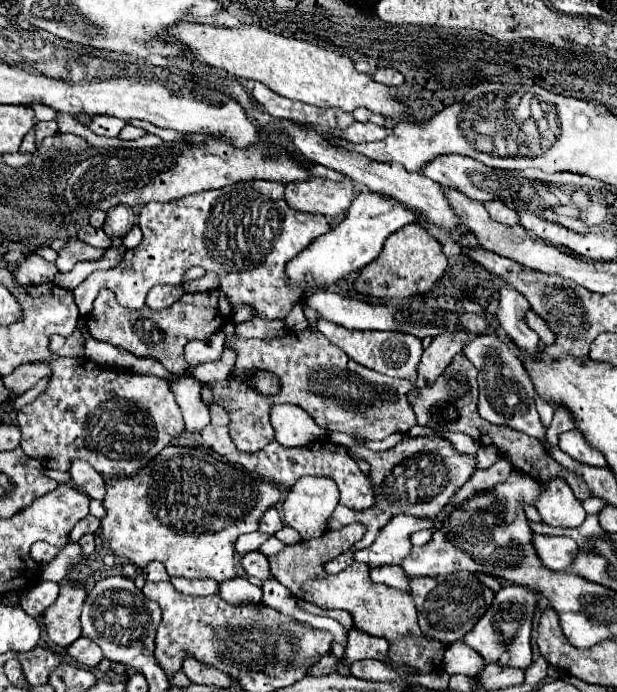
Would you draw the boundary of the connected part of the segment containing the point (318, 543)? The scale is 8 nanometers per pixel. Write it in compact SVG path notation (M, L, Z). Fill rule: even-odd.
M350 524L336 532L326 532L318 540L312 542L298 542L294 546L286 546L280 552L268 556L270 572L278 582L282 582L296 598L306 600L320 608L340 608L348 610L354 618L354 628L360 632L366 632L370 636L380 636L390 642L390 662L404 664L412 668L416 674L428 674L442 668L442 654L444 648L442 642L426 638L422 634L418 620L416 620L416 608L414 598L410 592L394 590L386 584L374 584L368 576L370 568L366 564L350 564L340 574L328 574L324 570L324 564L344 550L348 550L356 540L362 538L364 526L362 524Z

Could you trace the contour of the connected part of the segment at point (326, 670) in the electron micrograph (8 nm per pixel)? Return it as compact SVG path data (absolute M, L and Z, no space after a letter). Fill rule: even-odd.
M326 654L326 656L322 656L322 660L318 664L314 664L310 668L310 674L312 676L328 676L328 674L332 674L336 670L336 662L338 660L332 654Z

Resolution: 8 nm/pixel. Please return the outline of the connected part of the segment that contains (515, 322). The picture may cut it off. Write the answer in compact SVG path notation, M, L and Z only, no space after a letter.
M512 286L500 288L500 306L496 310L498 326L508 334L508 338L520 350L524 350L530 358L536 360L540 358L540 348L534 346L534 342L538 342L538 336L524 322L524 314L528 310L530 310L530 304L518 290L514 290Z

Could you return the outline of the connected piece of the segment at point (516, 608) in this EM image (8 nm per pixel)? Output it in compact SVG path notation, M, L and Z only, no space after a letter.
M518 584L504 586L496 594L484 618L464 636L466 644L472 646L488 664L516 666L516 668L526 670L532 662L530 634L532 634L532 618L534 618L536 604L538 604L536 590L530 590L528 586L518 586Z

